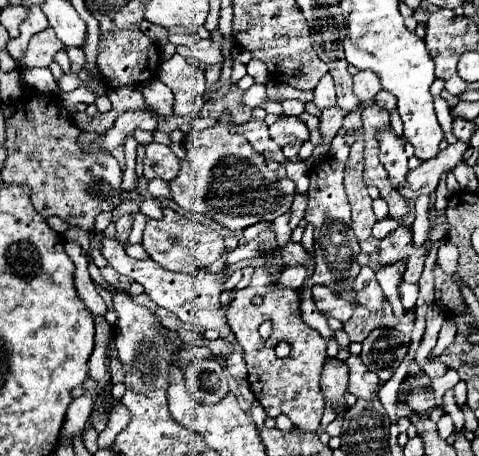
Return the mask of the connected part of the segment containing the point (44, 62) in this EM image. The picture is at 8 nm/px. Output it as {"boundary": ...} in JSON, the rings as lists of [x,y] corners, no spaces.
{"boundary":[[[47,28],[39,34],[35,34],[29,40],[29,50],[23,58],[23,68],[33,68],[33,66],[49,66],[53,62],[55,52],[59,52],[63,44],[57,40],[53,28]]]}

